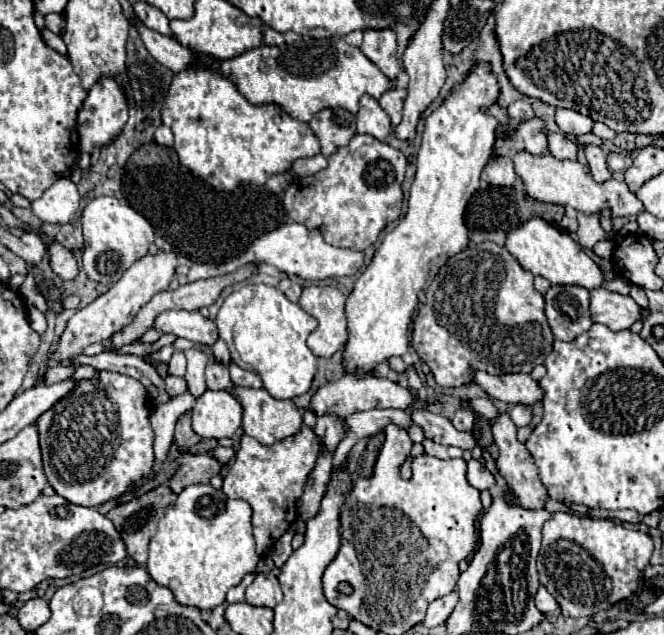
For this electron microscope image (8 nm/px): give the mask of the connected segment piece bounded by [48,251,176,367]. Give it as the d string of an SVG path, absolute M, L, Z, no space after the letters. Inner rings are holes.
M158 251L158 255L146 255L146 257L142 257L140 261L136 261L136 263L134 263L134 265L122 275L122 279L120 279L118 283L114 283L106 293L98 295L90 305L86 305L84 309L78 309L78 311L68 319L66 329L64 329L64 333L62 333L60 339L58 339L58 345L56 345L54 353L50 355L50 363L48 363L48 367L50 367L52 363L72 361L74 357L82 355L82 349L84 349L86 345L108 341L114 333L118 333L120 329L124 329L124 327L136 317L136 313L138 313L138 311L140 311L140 309L142 309L142 307L144 307L144 305L146 305L156 293L168 289L172 277L174 277L174 267L176 267L176 255L174 255L174 253L164 253L164 251Z

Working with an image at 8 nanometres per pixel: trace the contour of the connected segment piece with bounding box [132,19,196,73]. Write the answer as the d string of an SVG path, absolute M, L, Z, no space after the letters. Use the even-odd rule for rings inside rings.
M134 19L134 29L140 33L144 47L148 49L148 53L162 63L164 67L168 67L170 71L178 73L182 69L186 69L186 65L190 61L196 59L196 55L192 53L192 49L186 49L184 45L180 45L176 39L172 37L164 37L152 29L148 29L146 25L142 25L142 21Z

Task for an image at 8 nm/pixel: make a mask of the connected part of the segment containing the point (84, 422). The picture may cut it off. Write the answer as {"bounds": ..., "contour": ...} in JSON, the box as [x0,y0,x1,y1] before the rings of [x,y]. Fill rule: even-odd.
{"bounds":[36,371,154,507],"contour":[[[102,371],[96,381],[80,381],[68,397],[48,409],[36,421],[36,425],[40,433],[42,463],[48,483],[60,497],[74,505],[96,507],[110,499],[118,499],[134,481],[140,481],[152,471],[154,433],[150,425],[148,391],[144,389],[144,385],[140,385],[140,381],[128,375]]]}

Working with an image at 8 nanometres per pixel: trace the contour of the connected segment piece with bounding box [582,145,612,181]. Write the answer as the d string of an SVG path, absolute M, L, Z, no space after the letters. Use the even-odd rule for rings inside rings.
M582 145L582 151L586 153L590 171L592 171L596 181L606 181L606 179L612 177L612 173L606 167L606 155L598 145Z

